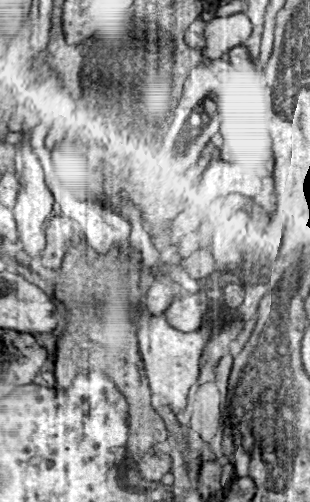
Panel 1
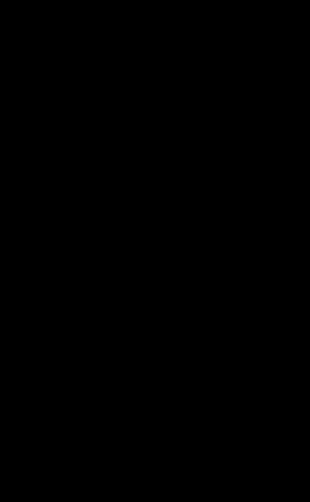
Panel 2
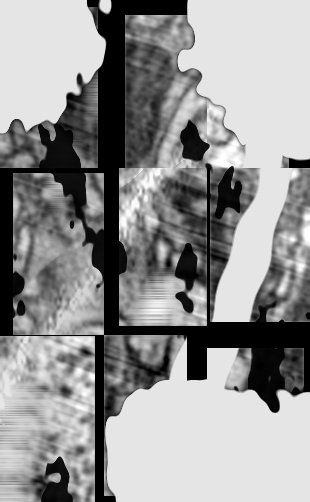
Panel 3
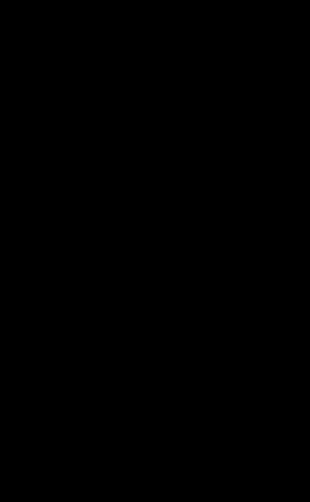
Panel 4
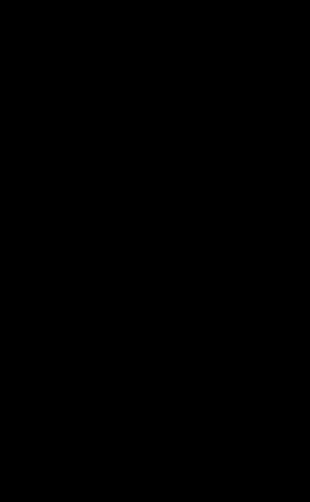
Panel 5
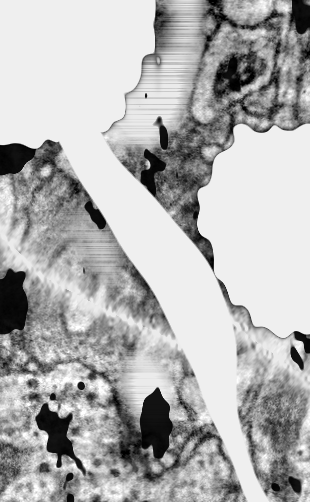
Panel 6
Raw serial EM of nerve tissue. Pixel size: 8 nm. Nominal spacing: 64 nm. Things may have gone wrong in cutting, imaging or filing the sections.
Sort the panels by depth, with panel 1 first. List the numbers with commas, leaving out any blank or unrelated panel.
1, 3, 6

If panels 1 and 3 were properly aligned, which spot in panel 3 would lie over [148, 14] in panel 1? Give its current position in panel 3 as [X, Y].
[148, 36]

